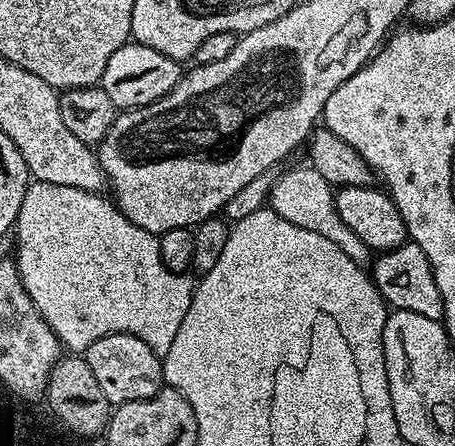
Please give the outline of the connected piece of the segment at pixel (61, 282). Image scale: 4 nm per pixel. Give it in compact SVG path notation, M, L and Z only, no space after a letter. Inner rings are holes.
M33 180L29 184L22 199L19 229L24 237L36 237L35 292L40 314L55 331L61 346L73 354L83 354L90 343L98 343L106 335L125 333L142 339L162 359L174 344L174 335L178 335L186 311L190 311L197 282L191 272L175 273L165 267L159 236L130 223L107 196L100 196L104 195L78 187L58 187L58 183Z

